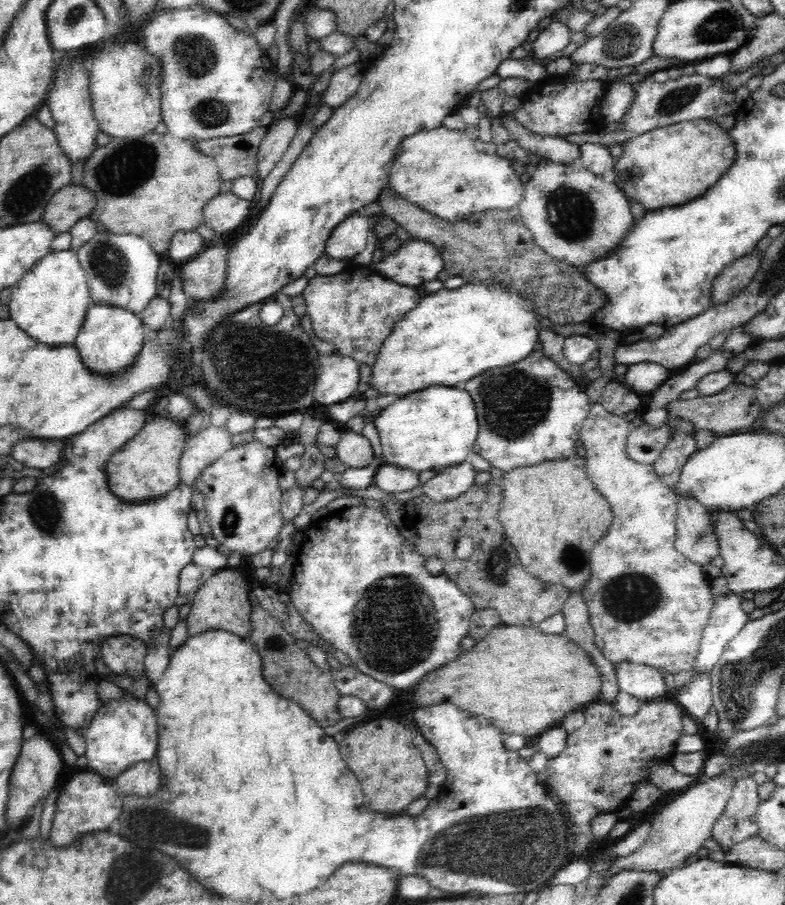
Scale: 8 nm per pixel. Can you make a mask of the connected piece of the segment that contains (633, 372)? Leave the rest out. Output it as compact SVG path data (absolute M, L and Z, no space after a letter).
M638 362L627 365L623 379L630 391L640 396L651 396L673 373L673 370L656 362Z

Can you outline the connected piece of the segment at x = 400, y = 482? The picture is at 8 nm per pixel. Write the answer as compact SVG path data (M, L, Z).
M382 462L375 472L373 483L388 494L396 494L416 488L420 483L418 475L413 470Z

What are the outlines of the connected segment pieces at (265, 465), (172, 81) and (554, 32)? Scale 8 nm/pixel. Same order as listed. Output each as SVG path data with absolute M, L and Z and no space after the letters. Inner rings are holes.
M256 438L252 442L238 443L237 446L231 446L227 451L224 452L217 460L209 463L208 466L204 467L200 475L197 476L193 482L193 487L200 490L204 498L204 509L207 512L207 516L210 519L209 523L211 526L211 536L214 540L218 541L221 548L229 550L229 552L239 552L245 559L250 559L250 556L258 554L258 552L264 552L264 550L270 549L270 543L272 543L279 535L284 521L281 520L281 498L283 497L283 491L278 485L278 473L280 472L282 460L276 455L275 447L268 447L257 441Z
M201 5L157 13L141 31L148 49L163 60L160 102L168 132L179 139L210 140L246 134L260 126L278 74L253 33L239 30L224 15Z
M551 22L543 31L539 32L536 40L532 42L532 49L529 51L529 58L544 61L552 56L559 55L559 52L571 41L572 32L564 22Z

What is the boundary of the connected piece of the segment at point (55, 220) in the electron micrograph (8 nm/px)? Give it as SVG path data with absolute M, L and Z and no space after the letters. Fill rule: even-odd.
M66 183L49 198L41 219L55 234L69 232L80 218L94 210L96 201L94 191L84 183Z

